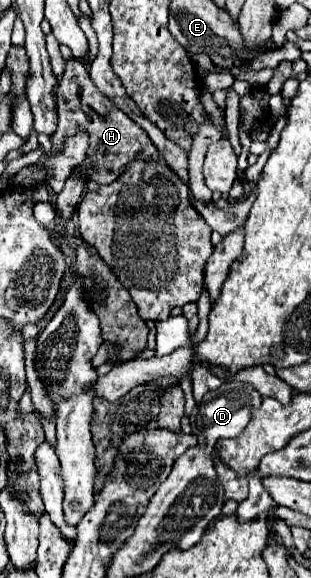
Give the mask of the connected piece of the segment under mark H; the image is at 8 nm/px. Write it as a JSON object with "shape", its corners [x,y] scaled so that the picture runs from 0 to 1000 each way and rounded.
{"shape":[[[209,102],[203,133],[183,147],[183,178],[190,178],[190,220],[164,240],[164,261],[145,265],[145,279],[164,268],[203,261],[209,240],[222,234],[241,234],[248,220],[267,220],[273,230],[286,234],[286,258],[273,272],[299,279],[299,289],[273,292],[267,285],[248,285],[241,296],[254,296],[273,310],[305,313],[318,320],[376,310],[395,299],[395,289],[428,275],[511,275],[511,265],[498,261],[498,251],[486,247],[473,230],[305,151],[305,144],[286,133],[286,123],[248,102]]]}

